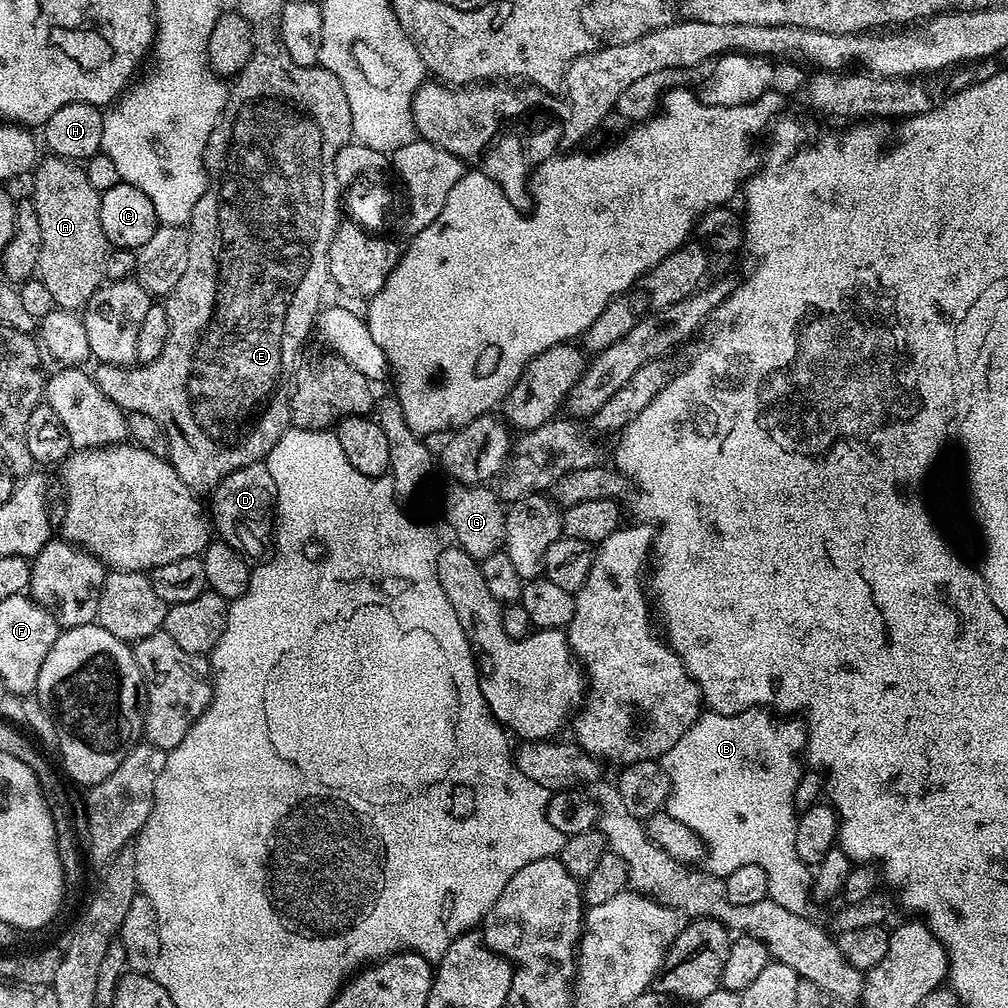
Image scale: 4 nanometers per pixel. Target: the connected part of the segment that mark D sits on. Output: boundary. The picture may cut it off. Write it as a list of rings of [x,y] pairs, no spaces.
[[[267,463],[242,466],[226,474],[226,478],[222,478],[222,482],[218,482],[218,486],[210,494],[210,500],[210,524],[215,535],[245,557],[256,562],[263,561],[274,547],[276,514],[276,483],[274,478],[270,478]]]

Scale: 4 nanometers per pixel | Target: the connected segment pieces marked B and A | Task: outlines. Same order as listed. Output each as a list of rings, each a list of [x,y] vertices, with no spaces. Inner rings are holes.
[[[711,710],[701,711],[700,717],[694,722],[694,726],[690,726],[690,730],[686,730],[686,734],[682,734],[682,738],[678,738],[678,742],[674,742],[674,746],[670,746],[670,750],[666,750],[664,756],[659,757],[658,763],[664,768],[664,772],[670,778],[670,786],[672,793],[668,796],[666,811],[671,816],[678,818],[678,822],[682,822],[690,828],[690,830],[700,837],[706,849],[706,868],[713,876],[726,877],[734,874],[734,870],[738,870],[738,866],[762,866],[762,870],[766,870],[766,878],[768,879],[768,890],[770,898],[774,902],[778,902],[778,906],[786,906],[786,910],[790,910],[790,914],[798,914],[799,916],[808,916],[808,902],[813,895],[813,869],[809,865],[802,862],[802,858],[798,858],[798,850],[794,846],[794,834],[796,833],[797,810],[792,799],[794,798],[794,790],[798,790],[798,782],[802,775],[802,767],[800,768],[800,760],[792,753],[792,744],[803,745],[806,740],[806,728],[799,719],[784,718],[780,725],[776,725],[777,717],[769,714],[764,710],[749,710],[740,712],[736,716],[727,716],[726,714],[718,714]]]
[[[53,154],[46,156],[35,165],[36,181],[30,196],[30,202],[36,207],[38,224],[42,226],[38,279],[46,282],[57,309],[80,310],[105,283],[104,263],[110,245],[102,230],[101,192],[90,186],[90,178],[86,178],[77,161]]]

